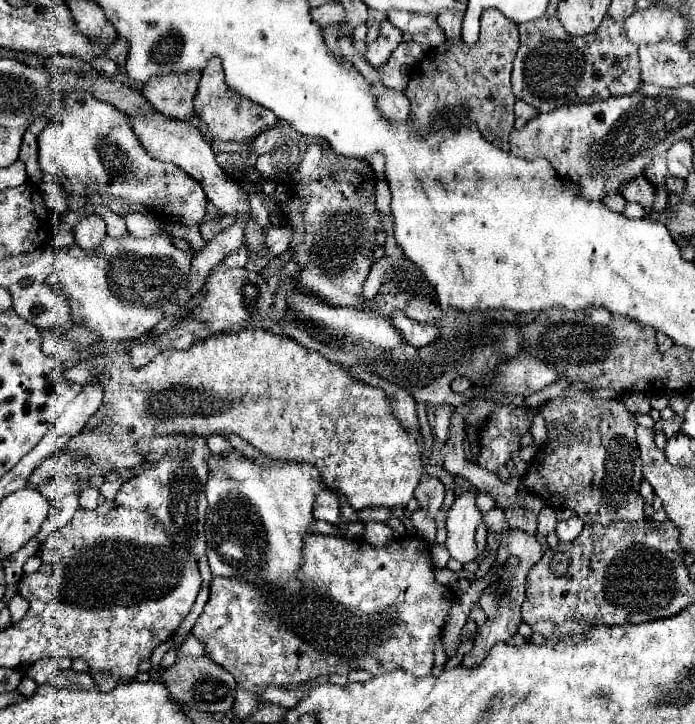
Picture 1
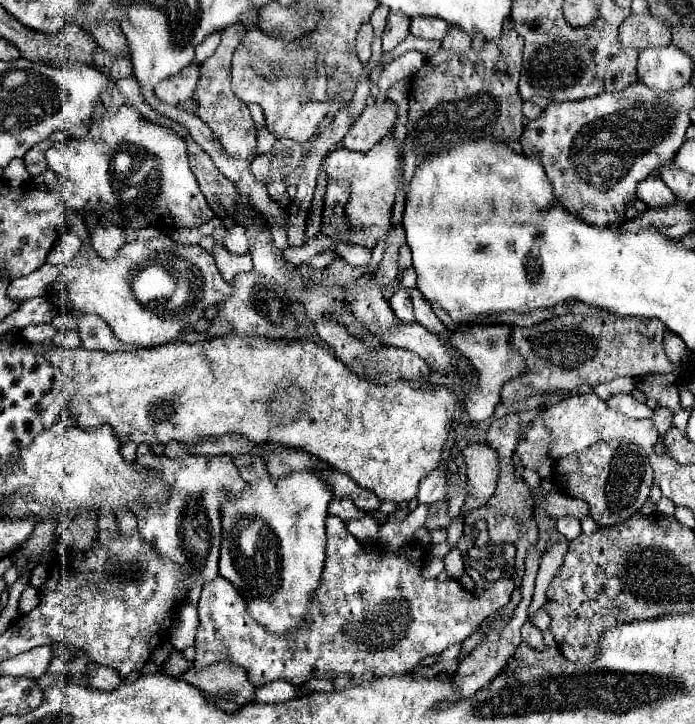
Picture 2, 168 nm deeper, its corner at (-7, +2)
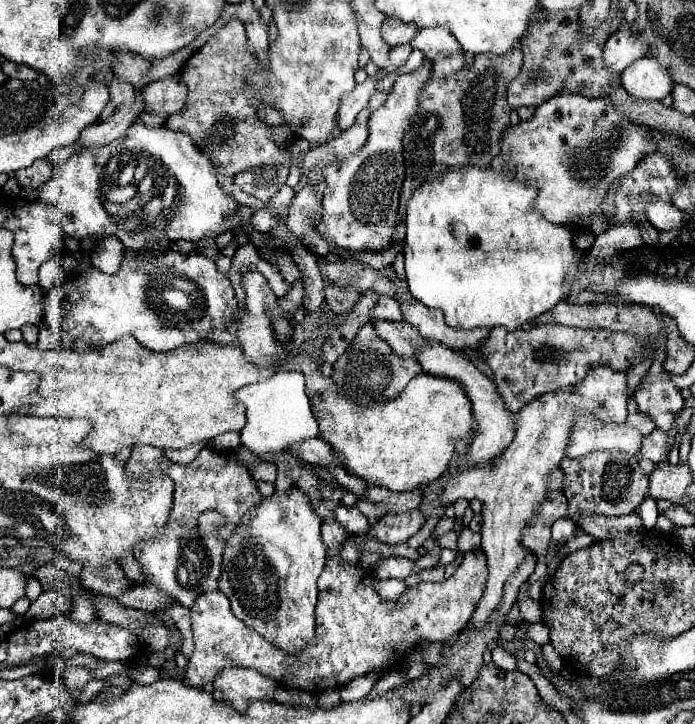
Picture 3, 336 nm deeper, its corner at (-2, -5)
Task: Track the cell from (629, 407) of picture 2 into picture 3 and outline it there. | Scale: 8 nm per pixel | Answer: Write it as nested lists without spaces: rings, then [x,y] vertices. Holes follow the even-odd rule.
[[[594,367],[586,379],[574,387],[564,387],[554,393],[540,395],[522,411],[514,415],[516,435],[510,447],[492,465],[486,467],[464,467],[450,475],[444,491],[440,495],[440,505],[450,507],[458,499],[480,499],[482,511],[482,551],[488,559],[488,583],[486,591],[474,611],[470,625],[482,627],[488,615],[498,607],[502,597],[504,581],[514,573],[514,569],[524,561],[526,549],[520,545],[520,535],[524,525],[528,525],[534,509],[546,497],[546,477],[550,471],[560,468],[564,459],[564,449],[568,443],[568,433],[572,429],[572,411],[586,409],[598,419],[610,423],[624,423],[628,417],[626,409],[626,373],[614,373],[610,367]]]

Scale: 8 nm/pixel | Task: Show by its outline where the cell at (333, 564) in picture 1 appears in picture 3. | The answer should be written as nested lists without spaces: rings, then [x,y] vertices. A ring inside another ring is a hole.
[[[324,521],[322,523],[322,541],[326,545],[326,565],[318,577],[318,605],[316,605],[316,637],[314,641],[300,651],[298,655],[286,655],[282,649],[272,647],[270,643],[266,643],[266,639],[262,635],[258,635],[256,631],[252,631],[250,627],[246,627],[242,621],[238,621],[232,615],[228,597],[222,591],[208,591],[206,595],[202,595],[194,607],[190,609],[190,617],[192,617],[192,635],[194,635],[194,653],[190,655],[188,667],[186,667],[186,679],[192,687],[202,689],[204,685],[212,683],[214,677],[226,669],[226,667],[250,667],[256,669],[258,673],[274,679],[280,687],[296,687],[296,689],[304,689],[310,683],[314,683],[320,691],[322,689],[334,689],[334,687],[342,687],[346,683],[350,683],[354,677],[360,675],[368,675],[368,673],[384,673],[388,669],[394,667],[394,657],[402,657],[406,651],[412,651],[414,647],[418,647],[420,643],[428,641],[428,643],[444,643],[450,637],[458,635],[470,621],[472,613],[478,607],[478,601],[486,589],[486,579],[488,579],[488,571],[486,571],[486,557],[484,555],[476,555],[476,553],[466,553],[464,557],[478,557],[478,569],[462,563],[456,573],[442,581],[442,583],[418,583],[414,587],[408,587],[402,597],[398,597],[396,601],[388,601],[382,599],[376,591],[376,577],[364,569],[362,565],[356,563],[348,563],[342,561],[338,555],[332,553],[340,553],[340,547],[344,545],[344,539],[348,539],[350,533],[336,521]]]

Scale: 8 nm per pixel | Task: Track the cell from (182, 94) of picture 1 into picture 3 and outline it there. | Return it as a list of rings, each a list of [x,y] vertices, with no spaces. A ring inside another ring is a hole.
[[[172,75],[172,77],[146,85],[142,95],[144,95],[148,113],[152,111],[152,113],[174,115],[174,113],[182,111],[188,91],[186,91],[186,85],[182,83],[180,75]]]

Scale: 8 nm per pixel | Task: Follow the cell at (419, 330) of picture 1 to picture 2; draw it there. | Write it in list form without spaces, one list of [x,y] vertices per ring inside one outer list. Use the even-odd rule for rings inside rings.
[[[395,290],[395,294],[389,298],[389,306],[399,316],[399,320],[403,320],[403,322],[413,322],[415,320],[413,304],[411,304],[411,298],[405,290]]]

